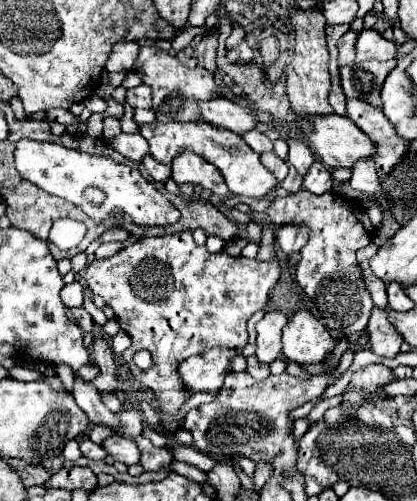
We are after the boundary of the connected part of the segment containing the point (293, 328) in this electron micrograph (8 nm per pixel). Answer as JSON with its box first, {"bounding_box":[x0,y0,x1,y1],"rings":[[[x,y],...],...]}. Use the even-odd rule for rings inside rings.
{"bounding_box":[283,309,335,363],"rings":[[[307,309],[295,311],[283,327],[283,355],[289,361],[319,363],[333,347],[335,341],[331,339],[329,329]]]}

